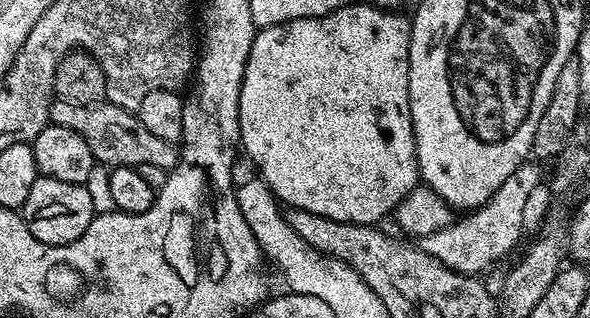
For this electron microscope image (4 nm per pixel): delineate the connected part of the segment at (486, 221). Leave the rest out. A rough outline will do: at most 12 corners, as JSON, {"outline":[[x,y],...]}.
{"outline":[[525,162],[480,208],[419,237],[455,272],[480,274],[525,235],[541,165]]}

